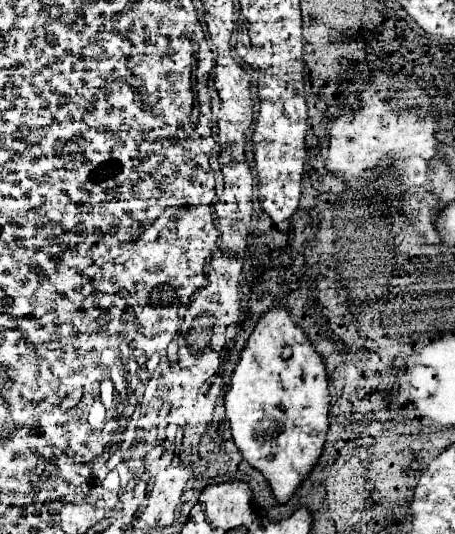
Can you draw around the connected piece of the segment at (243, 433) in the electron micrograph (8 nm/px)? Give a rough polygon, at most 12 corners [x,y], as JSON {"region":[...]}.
{"region":[[276,302],[226,390],[232,438],[288,502],[328,430],[324,358]]}

